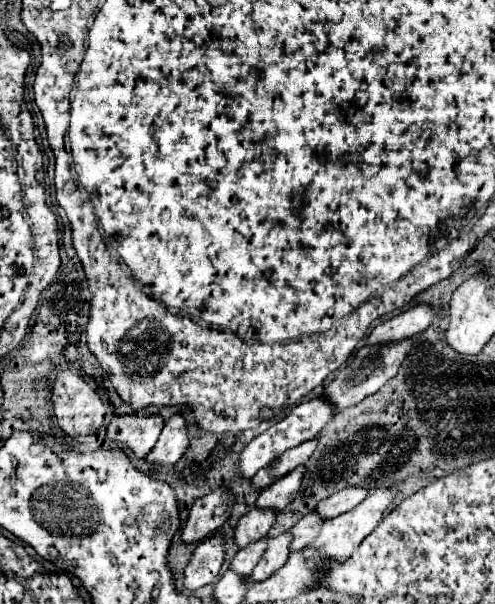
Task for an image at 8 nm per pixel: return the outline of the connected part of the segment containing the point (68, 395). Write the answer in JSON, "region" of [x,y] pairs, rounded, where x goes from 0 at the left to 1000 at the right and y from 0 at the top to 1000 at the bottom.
{"region":[[[123,614],[111,624],[107,634],[107,647],[103,647],[103,667],[107,667],[107,680],[115,690],[115,704],[119,710],[135,720],[135,724],[176,724],[184,717],[192,717],[204,704],[208,704],[208,690],[212,690],[212,667],[204,664],[204,657],[168,631],[168,624],[152,614]]]}

